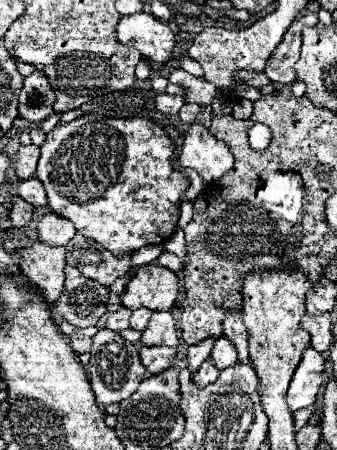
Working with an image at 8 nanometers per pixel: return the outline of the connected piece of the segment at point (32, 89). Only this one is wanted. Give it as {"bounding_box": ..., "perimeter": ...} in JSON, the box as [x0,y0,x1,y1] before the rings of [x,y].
{"bounding_box":[18,70,54,122],"perimeter":[[[36,70],[34,74],[26,76],[18,104],[20,116],[30,122],[42,122],[50,114],[54,114],[52,106],[54,106],[54,92],[44,72]]]}

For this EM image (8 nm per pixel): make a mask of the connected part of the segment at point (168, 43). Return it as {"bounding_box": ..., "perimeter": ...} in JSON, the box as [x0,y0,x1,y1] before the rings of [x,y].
{"bounding_box":[116,12,174,64],"perimeter":[[[146,12],[122,16],[116,24],[116,36],[120,44],[136,48],[144,58],[152,62],[166,64],[174,54],[174,32],[168,24]]]}

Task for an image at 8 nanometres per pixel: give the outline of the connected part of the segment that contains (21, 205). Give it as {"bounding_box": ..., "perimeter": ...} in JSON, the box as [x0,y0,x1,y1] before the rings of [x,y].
{"bounding_box":[10,198,34,228],"perimeter":[[[16,198],[16,200],[14,200],[12,212],[10,212],[10,220],[12,220],[12,224],[14,224],[16,228],[30,224],[32,214],[34,214],[34,208],[32,208],[28,202],[24,202],[22,198]]]}

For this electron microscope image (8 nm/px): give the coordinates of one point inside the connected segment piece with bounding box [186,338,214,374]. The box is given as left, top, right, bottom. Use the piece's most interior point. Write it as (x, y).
(199, 352)

